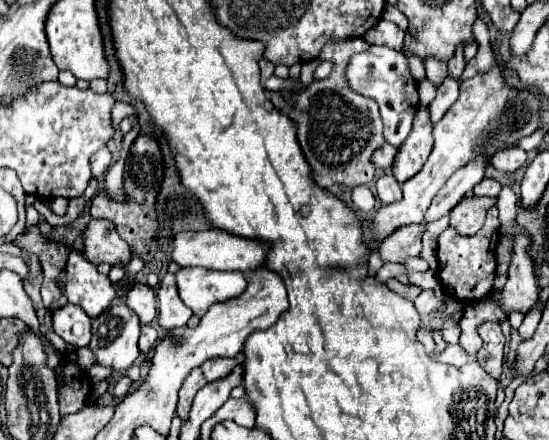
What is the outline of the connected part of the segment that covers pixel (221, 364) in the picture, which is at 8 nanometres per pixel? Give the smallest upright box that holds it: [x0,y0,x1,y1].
[201,359,239,383]

